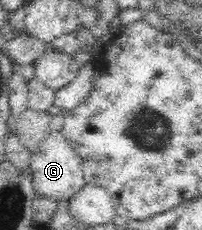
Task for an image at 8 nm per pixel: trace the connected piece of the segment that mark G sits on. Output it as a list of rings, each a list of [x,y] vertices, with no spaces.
[[[52,131],[43,144],[31,154],[29,169],[32,172],[32,183],[35,193],[55,200],[68,201],[84,187],[82,158],[75,152],[70,142],[60,131]]]

